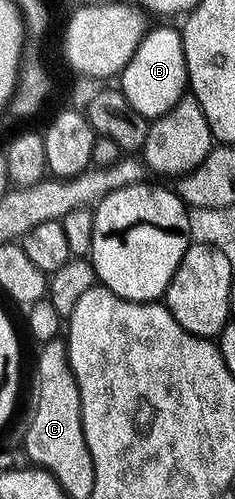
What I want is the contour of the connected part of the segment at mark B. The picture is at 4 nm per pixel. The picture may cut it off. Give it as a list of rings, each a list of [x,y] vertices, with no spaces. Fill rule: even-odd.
[[[152,28],[145,31],[134,58],[125,66],[118,77],[118,87],[124,96],[138,110],[138,114],[155,118],[166,114],[188,88],[188,67],[184,57],[184,38],[172,28]]]

